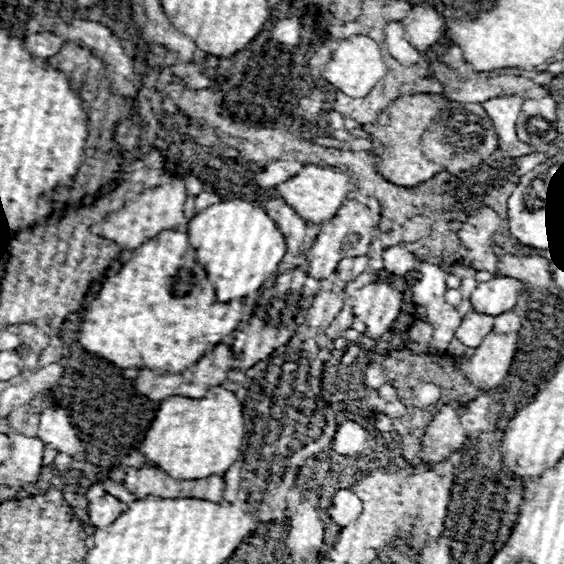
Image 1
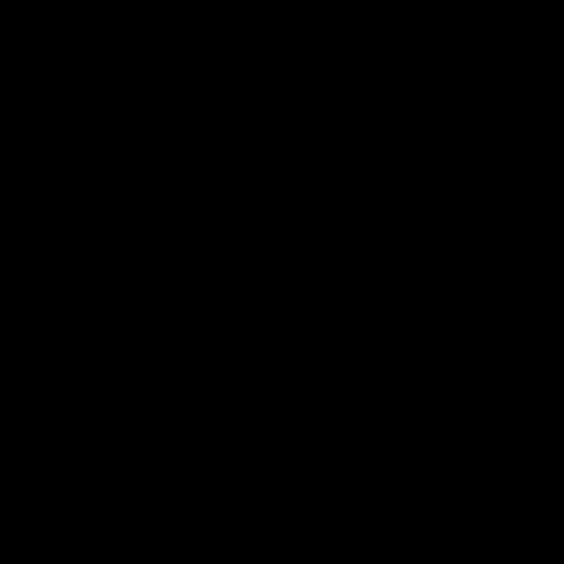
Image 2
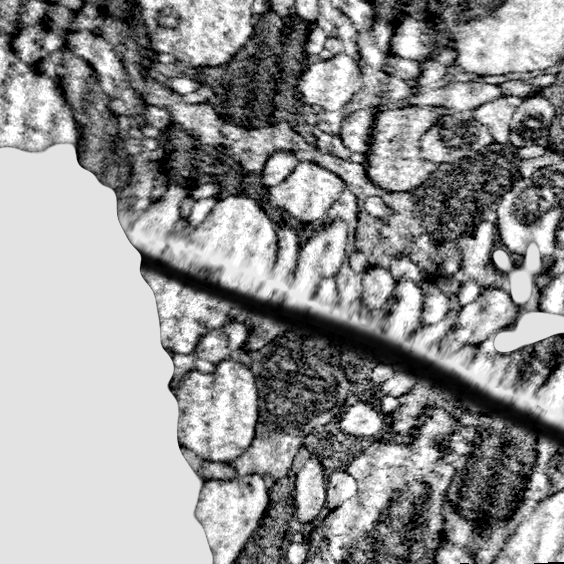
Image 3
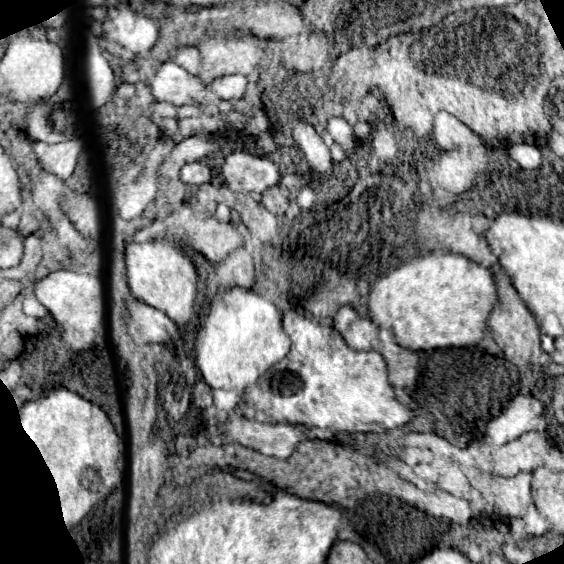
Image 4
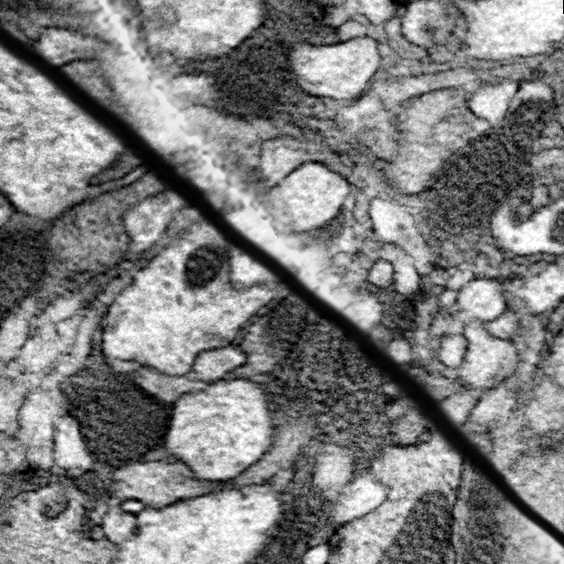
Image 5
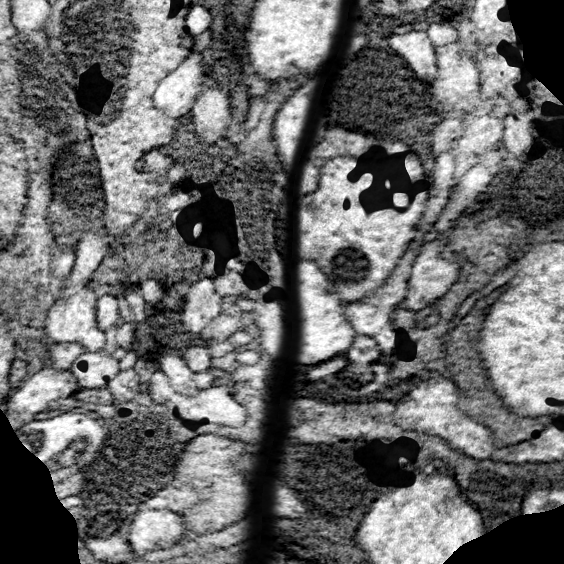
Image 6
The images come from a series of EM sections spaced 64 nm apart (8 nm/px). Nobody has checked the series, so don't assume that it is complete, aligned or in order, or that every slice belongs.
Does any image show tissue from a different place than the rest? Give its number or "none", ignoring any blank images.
none

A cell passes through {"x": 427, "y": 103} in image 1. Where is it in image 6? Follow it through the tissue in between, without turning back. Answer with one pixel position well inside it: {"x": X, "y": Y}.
{"x": 204, "y": 468}

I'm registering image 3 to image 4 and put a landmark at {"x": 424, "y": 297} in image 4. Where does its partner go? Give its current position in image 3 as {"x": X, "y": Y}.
{"x": 226, "y": 405}

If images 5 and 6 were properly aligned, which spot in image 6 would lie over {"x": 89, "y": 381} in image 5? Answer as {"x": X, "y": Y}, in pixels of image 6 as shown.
{"x": 421, "y": 122}

